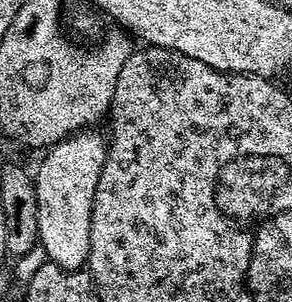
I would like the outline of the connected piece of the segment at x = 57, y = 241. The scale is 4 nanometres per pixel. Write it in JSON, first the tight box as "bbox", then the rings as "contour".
{"bbox":[34,129,107,271],"contour":[[[98,129],[79,131],[49,148],[34,175],[36,217],[40,220],[38,241],[46,251],[47,260],[66,271],[85,268],[90,257],[94,190],[100,181],[107,146],[103,132],[101,135]]]}

